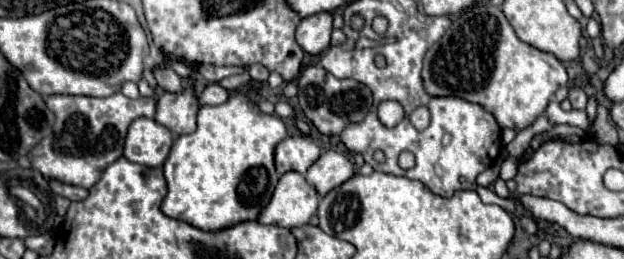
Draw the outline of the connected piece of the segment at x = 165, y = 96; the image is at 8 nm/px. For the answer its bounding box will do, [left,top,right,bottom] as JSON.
[156,87,198,135]

